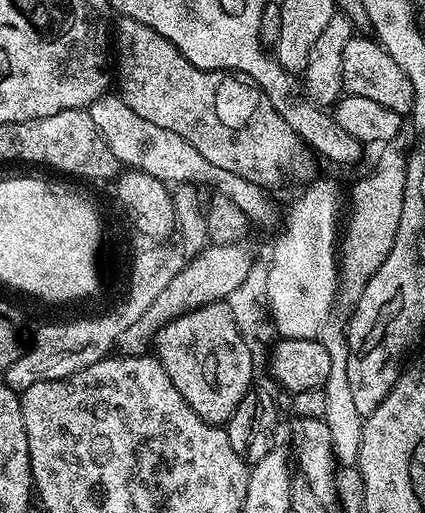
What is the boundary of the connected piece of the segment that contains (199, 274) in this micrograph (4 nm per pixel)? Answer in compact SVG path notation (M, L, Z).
M247 243L239 244L214 244L207 247L185 267L180 274L175 275L170 281L170 286L150 302L146 314L134 322L123 334L118 345L119 351L125 356L143 356L155 345L156 335L163 330L174 318L184 312L192 312L204 304L224 302L227 296L238 286L249 283L252 272L252 252L247 248Z

